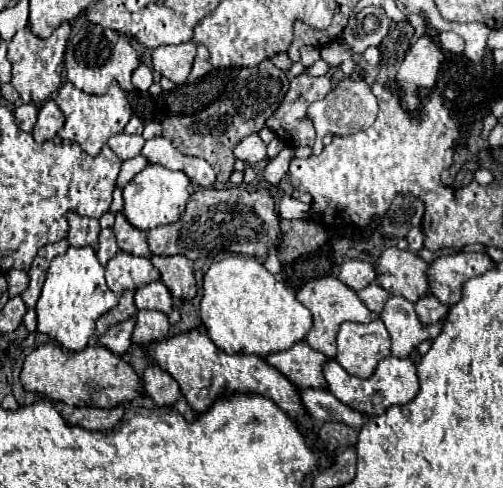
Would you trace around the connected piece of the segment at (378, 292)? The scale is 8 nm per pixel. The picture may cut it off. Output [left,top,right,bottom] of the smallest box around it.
[357,282,389,314]

